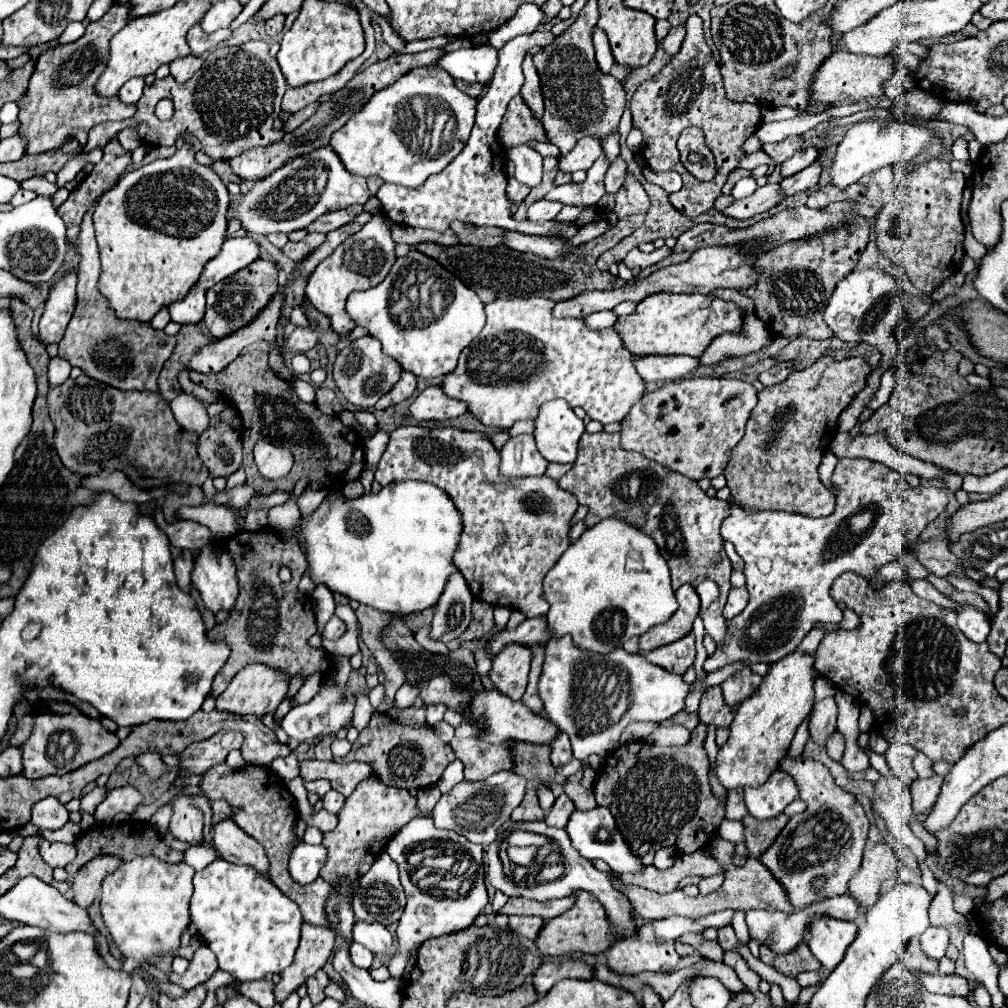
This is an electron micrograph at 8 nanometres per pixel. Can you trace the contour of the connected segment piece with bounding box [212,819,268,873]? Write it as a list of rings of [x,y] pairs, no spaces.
[[[232,819],[212,825],[212,841],[220,857],[236,865],[252,865],[258,873],[268,873],[268,857],[264,847],[246,835]]]

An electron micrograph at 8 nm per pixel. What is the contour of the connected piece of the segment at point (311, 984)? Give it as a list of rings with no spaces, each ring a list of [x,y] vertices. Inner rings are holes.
[[[322,969],[316,971],[316,973],[306,981],[306,985],[308,985],[308,997],[312,999],[314,1005],[318,1005],[318,1003],[324,999],[324,987],[326,987],[328,983],[332,983],[332,979],[330,979]]]

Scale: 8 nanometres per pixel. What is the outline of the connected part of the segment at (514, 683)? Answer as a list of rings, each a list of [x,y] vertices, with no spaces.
[[[508,645],[496,659],[492,659],[490,679],[498,691],[518,701],[528,683],[528,671],[532,661],[532,649],[528,645]]]

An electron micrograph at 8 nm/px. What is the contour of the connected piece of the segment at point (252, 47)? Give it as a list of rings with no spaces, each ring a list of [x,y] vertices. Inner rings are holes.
[[[250,41],[238,47],[218,47],[206,57],[202,69],[186,83],[176,83],[176,79],[170,79],[168,75],[164,79],[156,79],[152,85],[146,85],[144,95],[136,103],[134,117],[124,121],[106,121],[92,127],[84,151],[104,147],[120,129],[136,123],[140,125],[140,139],[146,145],[174,145],[180,135],[192,135],[200,141],[202,151],[212,159],[232,159],[252,147],[266,147],[282,141],[284,132],[274,131],[272,123],[280,115],[280,103],[286,89],[288,83],[278,61],[270,57],[266,41]],[[162,97],[174,99],[176,113],[170,121],[160,121],[154,115],[154,105]]]

